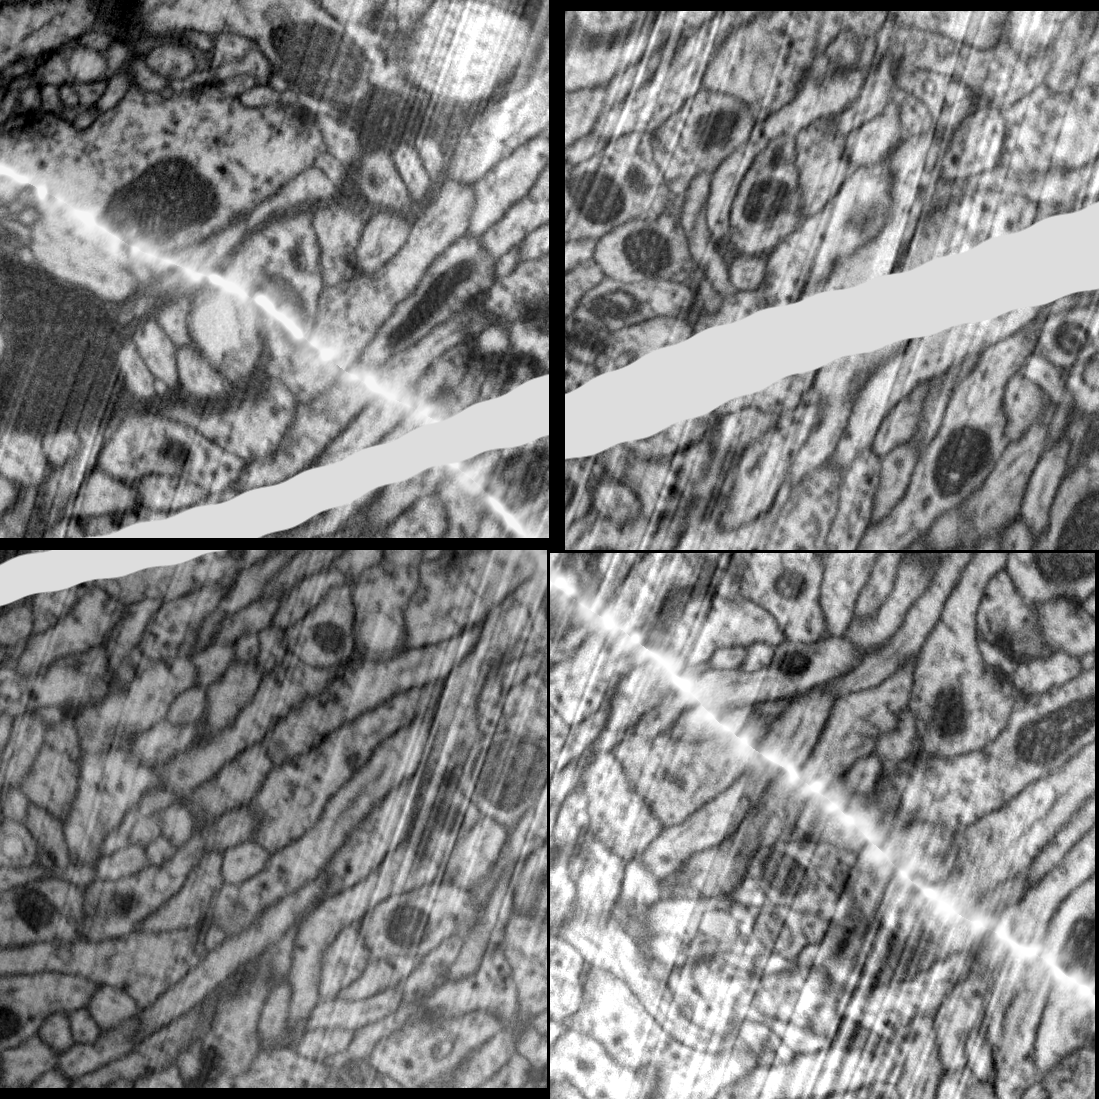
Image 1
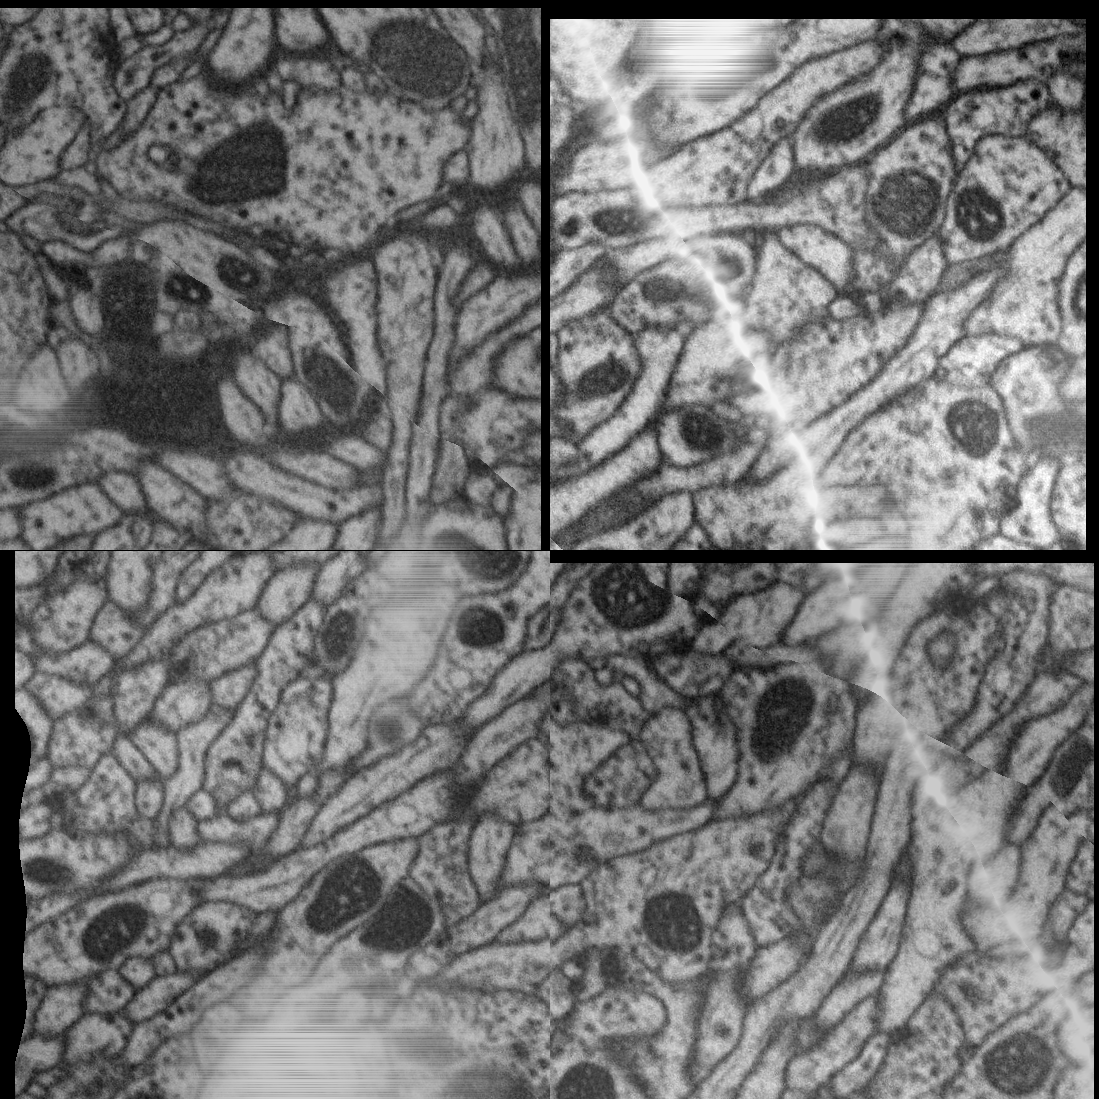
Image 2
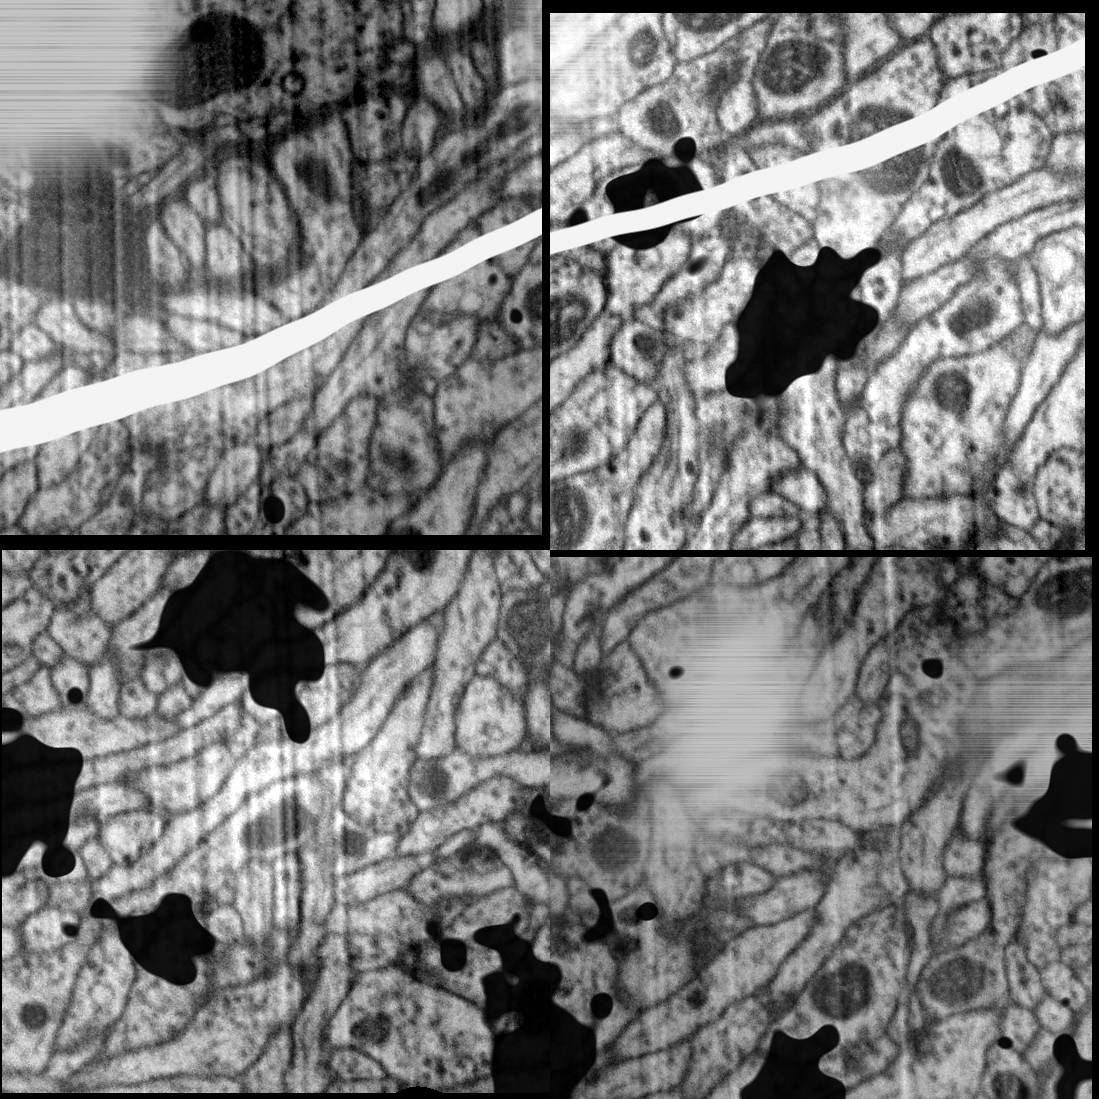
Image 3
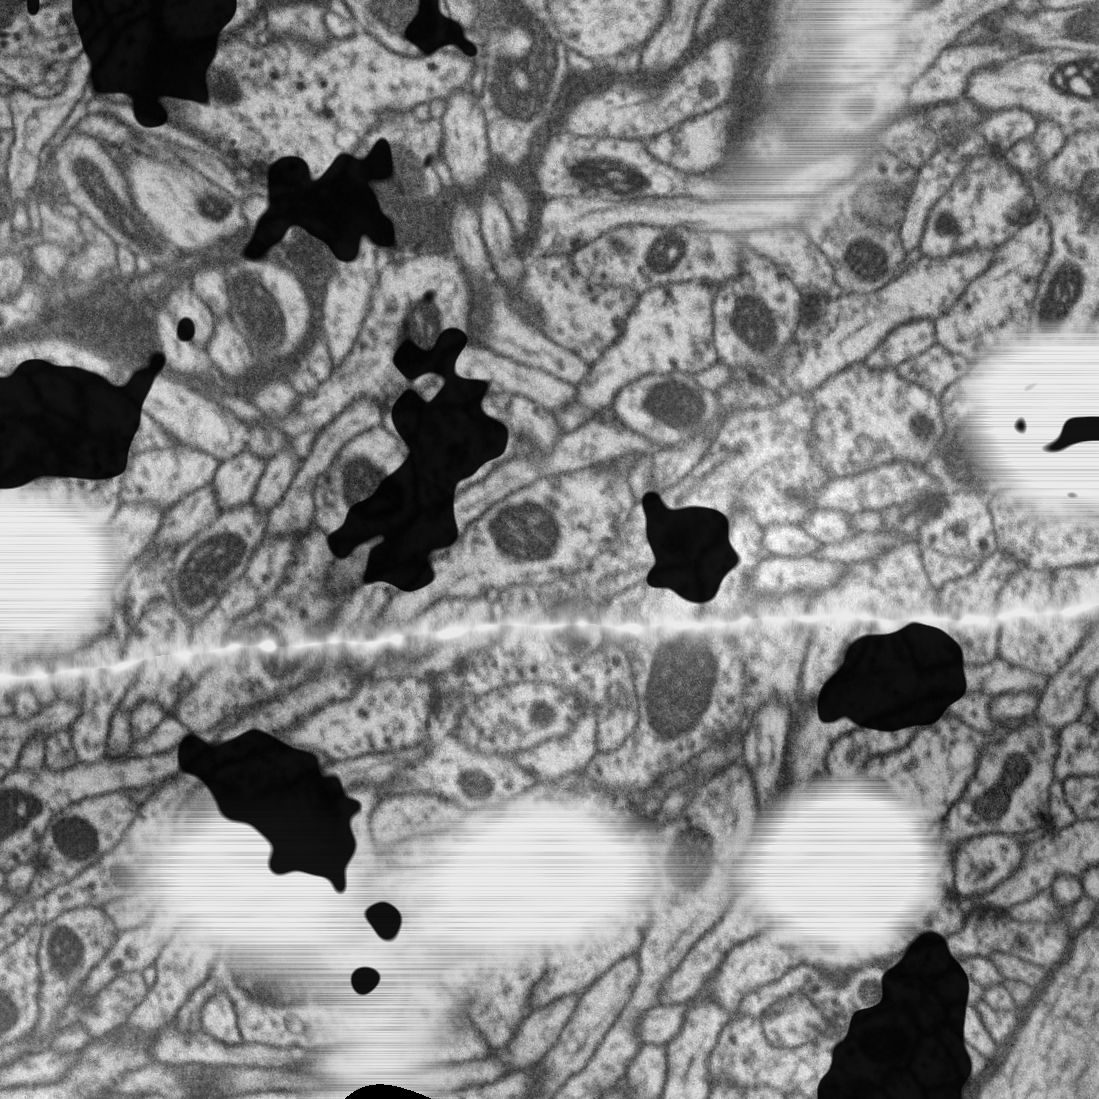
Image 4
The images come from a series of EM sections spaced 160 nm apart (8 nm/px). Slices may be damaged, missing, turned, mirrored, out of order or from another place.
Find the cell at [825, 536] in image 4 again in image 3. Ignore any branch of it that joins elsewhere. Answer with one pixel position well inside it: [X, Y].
[805, 492]

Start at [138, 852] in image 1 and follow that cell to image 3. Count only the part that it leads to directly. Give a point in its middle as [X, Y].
[137, 701]

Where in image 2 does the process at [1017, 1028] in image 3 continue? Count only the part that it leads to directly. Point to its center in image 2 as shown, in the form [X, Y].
[1075, 1093]

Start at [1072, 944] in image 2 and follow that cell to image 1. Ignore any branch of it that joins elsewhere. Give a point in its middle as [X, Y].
[1074, 1085]

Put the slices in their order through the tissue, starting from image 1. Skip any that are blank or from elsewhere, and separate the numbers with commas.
1, 3, 2, 4

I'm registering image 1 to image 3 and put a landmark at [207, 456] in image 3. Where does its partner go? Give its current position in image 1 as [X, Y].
[193, 621]

